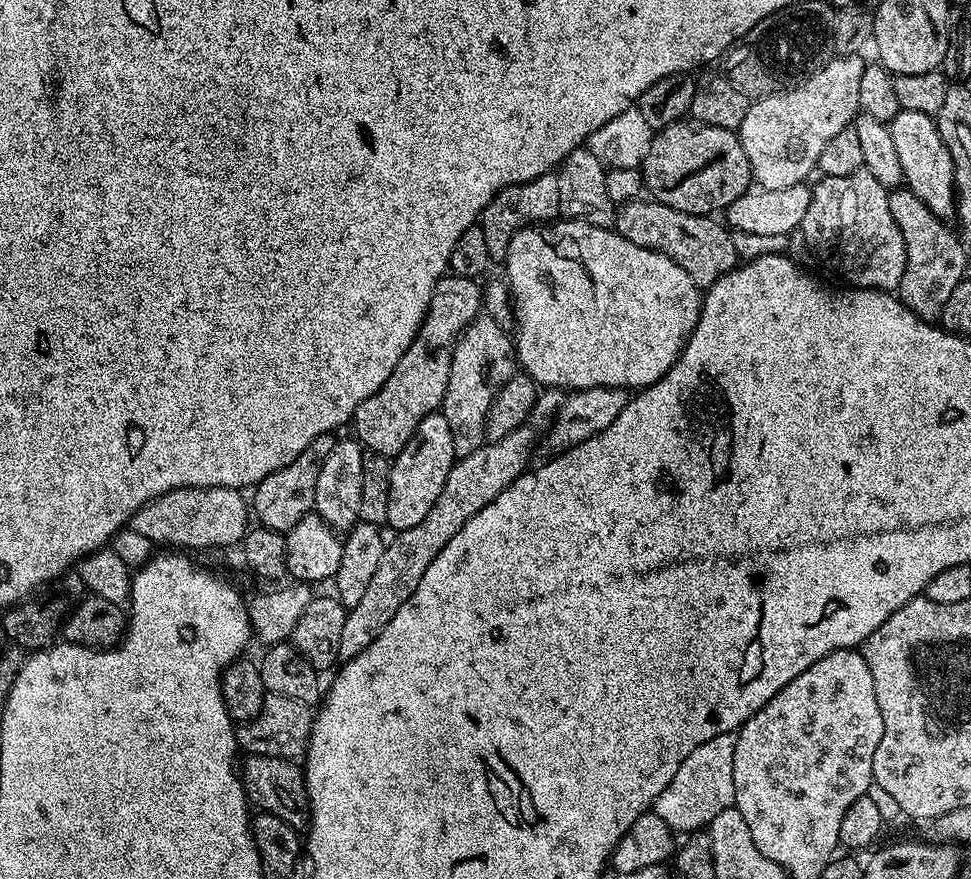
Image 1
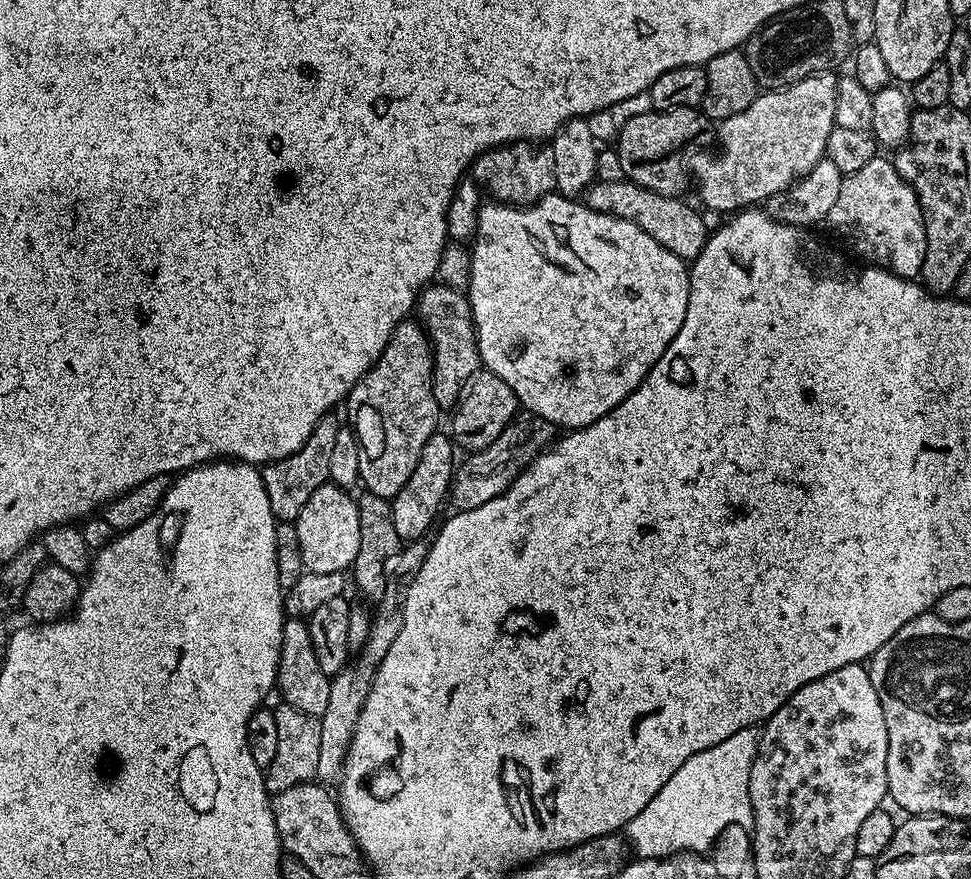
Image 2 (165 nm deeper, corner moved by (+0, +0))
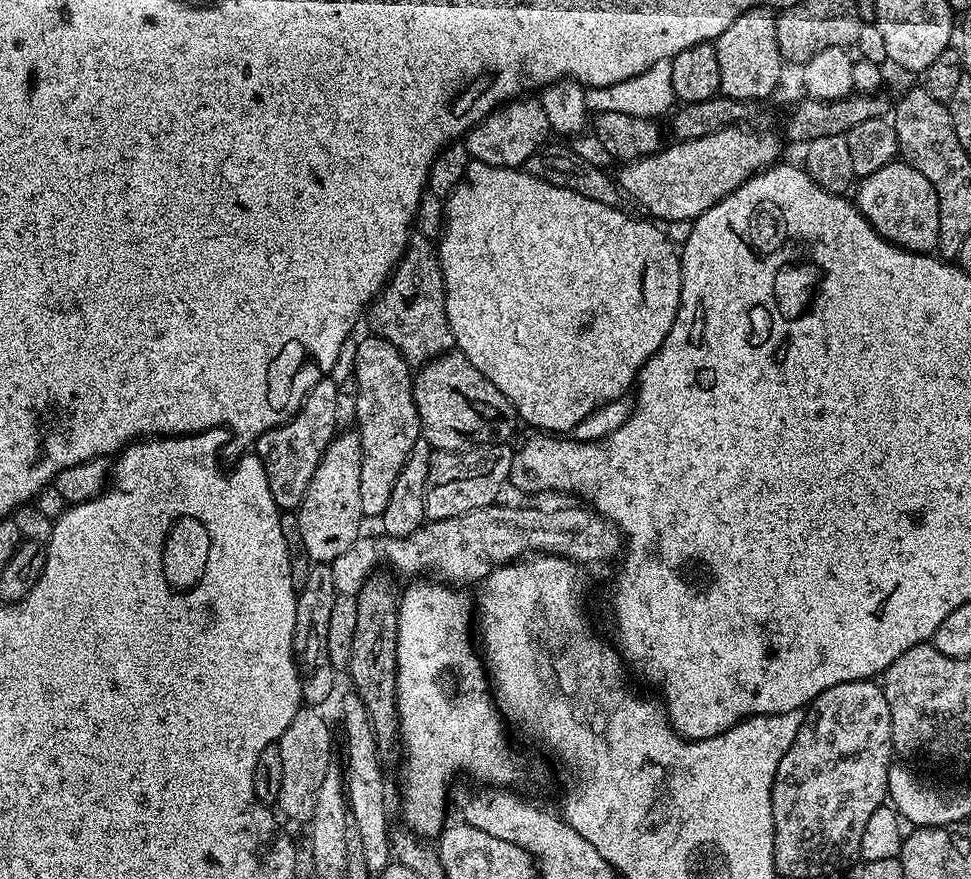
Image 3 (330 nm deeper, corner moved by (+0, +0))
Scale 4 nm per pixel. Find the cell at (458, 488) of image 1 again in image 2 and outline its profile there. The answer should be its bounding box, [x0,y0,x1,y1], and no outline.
[316,542,428,786]

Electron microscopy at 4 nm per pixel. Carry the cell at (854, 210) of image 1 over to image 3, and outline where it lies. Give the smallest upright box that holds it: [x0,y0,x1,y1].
[854,158,938,254]

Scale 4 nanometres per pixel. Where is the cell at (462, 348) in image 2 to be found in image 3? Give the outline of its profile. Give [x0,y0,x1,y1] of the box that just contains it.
[366,234,456,366]

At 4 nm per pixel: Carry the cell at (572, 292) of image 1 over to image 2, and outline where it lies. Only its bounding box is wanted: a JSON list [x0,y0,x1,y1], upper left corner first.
[466,194,690,430]

